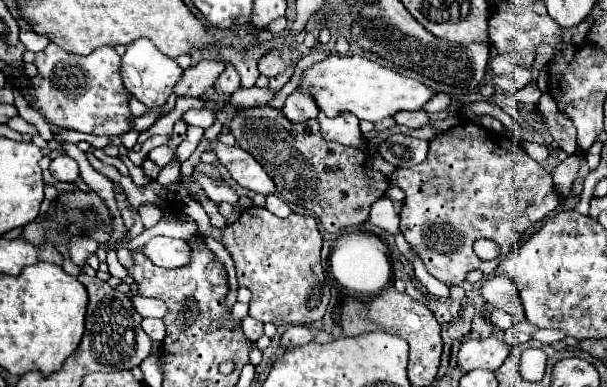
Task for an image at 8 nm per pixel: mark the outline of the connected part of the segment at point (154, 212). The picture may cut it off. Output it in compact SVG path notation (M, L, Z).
M144 206L138 210L144 226L154 226L162 218L162 210L158 206Z

